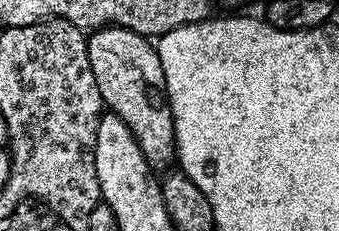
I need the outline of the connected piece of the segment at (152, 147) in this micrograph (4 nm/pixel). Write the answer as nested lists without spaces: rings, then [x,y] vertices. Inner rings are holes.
[[[109,26],[98,28],[88,36],[87,52],[104,106],[129,125],[152,169],[170,168],[177,155],[175,118],[167,100],[165,73],[161,69],[156,44],[146,35],[138,35],[124,27]]]

